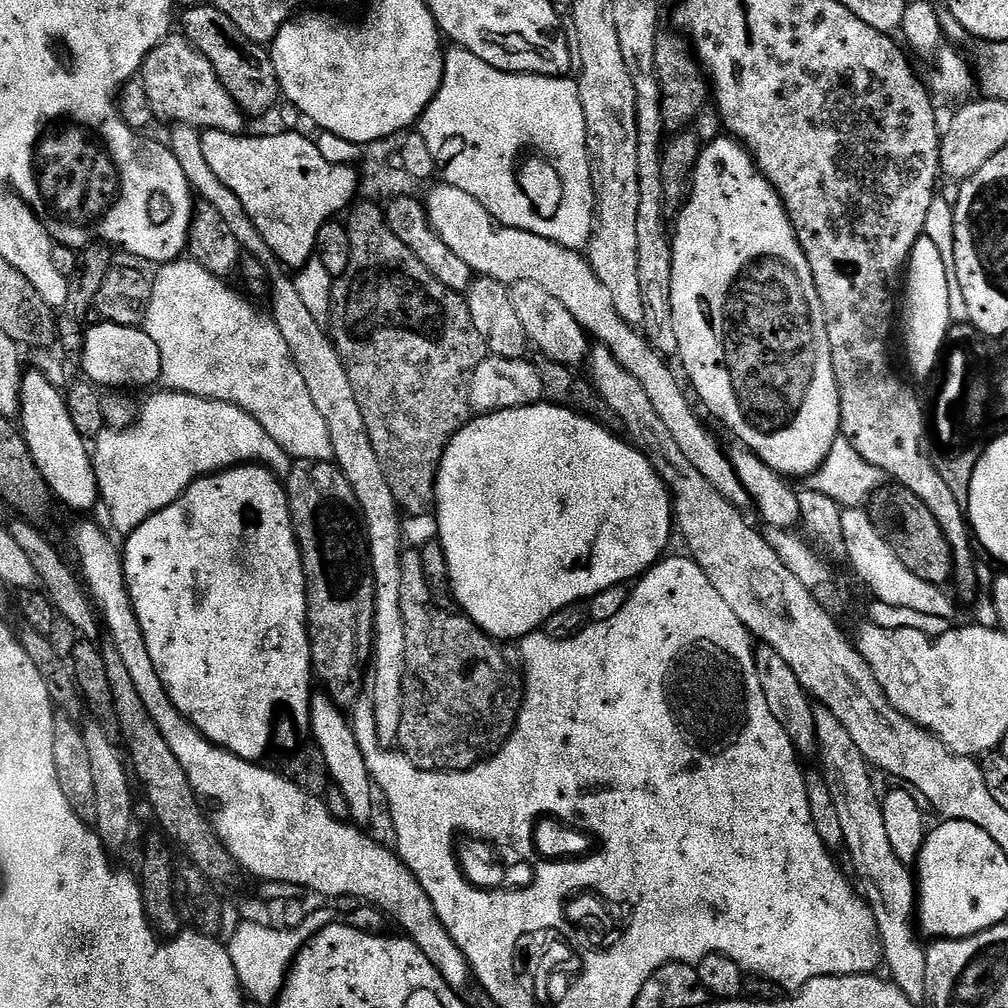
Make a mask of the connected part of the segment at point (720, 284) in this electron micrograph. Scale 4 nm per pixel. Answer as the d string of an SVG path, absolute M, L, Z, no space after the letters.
M719 138L703 145L696 163L696 172L692 176L688 199L684 201L678 215L680 217L674 220L672 237L670 298L673 300L675 333L678 334L678 360L684 363L684 368L688 371L687 383L690 388L692 383L691 391L700 395L701 402L740 439L737 441L760 458L766 466L784 478L807 478L818 471L830 454L834 442L841 435L840 395L832 365L829 319L816 289L810 262L806 262L806 254L796 237L796 227L788 220L788 212L780 201L780 195L770 186L747 148L735 138Z

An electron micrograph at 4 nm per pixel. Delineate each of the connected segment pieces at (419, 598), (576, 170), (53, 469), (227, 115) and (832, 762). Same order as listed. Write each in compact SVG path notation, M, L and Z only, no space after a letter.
M405 547L400 561L406 670L398 748L421 772L465 772L495 756L516 729L516 720L524 704L524 661L520 659L520 649L515 643L489 636L469 616L459 611L447 612L432 601L434 593L428 585L422 570L422 558L415 547Z
M452 46L444 54L444 77L440 83L438 94L430 102L430 106L420 115L418 131L426 138L426 146L430 146L430 154L436 159L436 171L443 183L454 186L458 190L466 190L470 198L474 198L495 218L496 223L506 228L526 230L555 242L563 248L581 251L587 249L592 238L592 230L596 222L596 195L592 189L592 163L588 157L588 135L586 134L586 114L582 110L580 86L575 79L562 76L534 76L518 72L499 72L494 66L482 62L470 50Z
M28 370L23 373L18 424L53 497L76 512L84 512L80 514L91 513L100 500L100 487L96 481L96 470L92 466L92 452L89 445L88 448L84 445L87 444L86 437L78 434L70 419L65 393L52 384L43 371Z
M183 34L169 35L168 39L163 40L146 57L144 67L140 69L138 76L146 90L146 98L150 98L152 111L157 117L165 116L168 122L189 124L191 128L199 128L201 130L213 128L235 136L239 136L245 131L244 123L246 123L246 117L244 113L236 105L234 98L230 98L226 86L222 86L218 74L214 74L214 66L210 66L207 58L189 42L187 36Z
M821 711L817 717L816 743L818 761L820 760L821 764L819 767L830 786L830 794L834 794L834 806L838 810L838 819L842 821L844 848L852 859L852 868L856 871L855 879L858 884L860 879L862 895L876 916L876 925L884 949L883 967L888 967L887 975L891 983L897 984L906 994L906 998L912 1000L913 1005L923 1005L928 994L928 953L925 945L920 945L921 937L914 923L918 912L918 884L914 879L913 869L903 864L898 854L894 854L894 846L890 846L882 800L876 797L871 789L872 772L868 760L862 750L854 746L854 738L850 738L850 733L841 727L838 718L831 712Z

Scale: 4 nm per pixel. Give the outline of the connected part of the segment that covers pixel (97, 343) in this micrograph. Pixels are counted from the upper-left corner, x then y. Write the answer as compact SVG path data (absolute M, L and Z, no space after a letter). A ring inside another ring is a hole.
M107 322L89 327L84 333L84 359L82 372L91 383L108 390L132 390L144 388L160 380L162 358L154 338L143 327L127 328ZM105 384L105 385L104 385Z

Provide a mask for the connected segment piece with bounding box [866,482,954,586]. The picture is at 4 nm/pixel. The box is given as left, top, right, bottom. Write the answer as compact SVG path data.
M895 482L885 483L876 489L872 499L866 505L866 511L874 526L880 531L880 537L891 546L894 554L910 569L918 578L922 578L931 584L947 585L953 579L954 565L952 562L952 547L946 542L946 534L942 534L942 526L934 514L910 490Z

